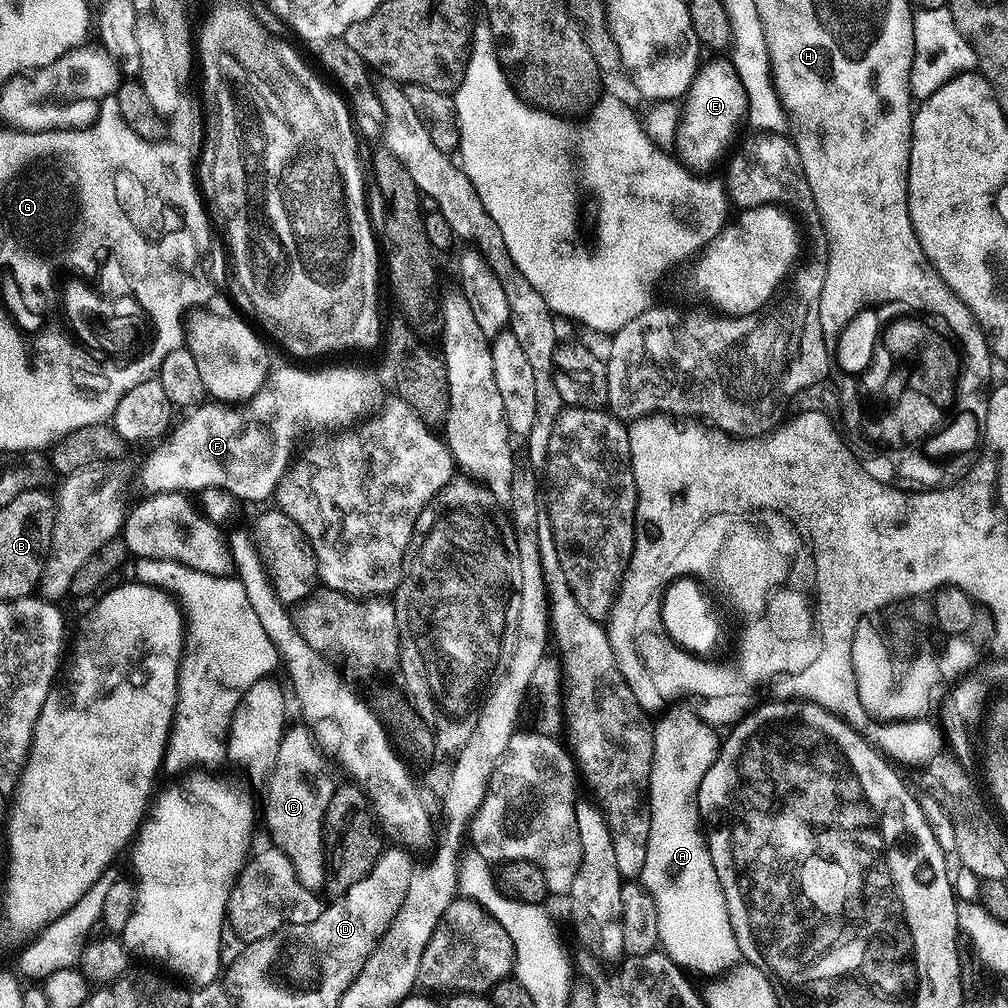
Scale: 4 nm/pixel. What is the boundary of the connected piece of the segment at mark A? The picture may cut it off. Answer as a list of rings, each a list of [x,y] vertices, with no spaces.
[[[680,706],[669,707],[652,730],[654,758],[648,783],[650,842],[646,842],[646,866],[642,866],[638,880],[657,906],[659,947],[689,973],[701,972],[716,978],[742,960],[696,806],[698,786],[702,786],[706,770],[716,761],[721,737],[716,736],[717,729],[707,724],[699,711],[676,707]]]

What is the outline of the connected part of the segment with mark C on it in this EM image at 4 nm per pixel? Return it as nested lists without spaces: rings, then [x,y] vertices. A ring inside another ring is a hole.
[[[296,724],[285,727],[278,746],[276,762],[267,777],[268,797],[264,800],[264,824],[273,845],[290,858],[298,882],[310,891],[319,893],[328,878],[324,862],[324,815],[330,798],[336,792],[338,777],[332,773],[334,764],[316,743],[313,729]]]

